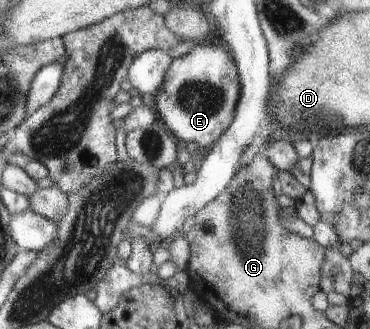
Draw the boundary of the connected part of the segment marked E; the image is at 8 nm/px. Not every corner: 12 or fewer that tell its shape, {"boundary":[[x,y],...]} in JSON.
{"boundary":[[199,42],[174,60],[157,109],[179,140],[213,147],[241,99],[236,59]]}

